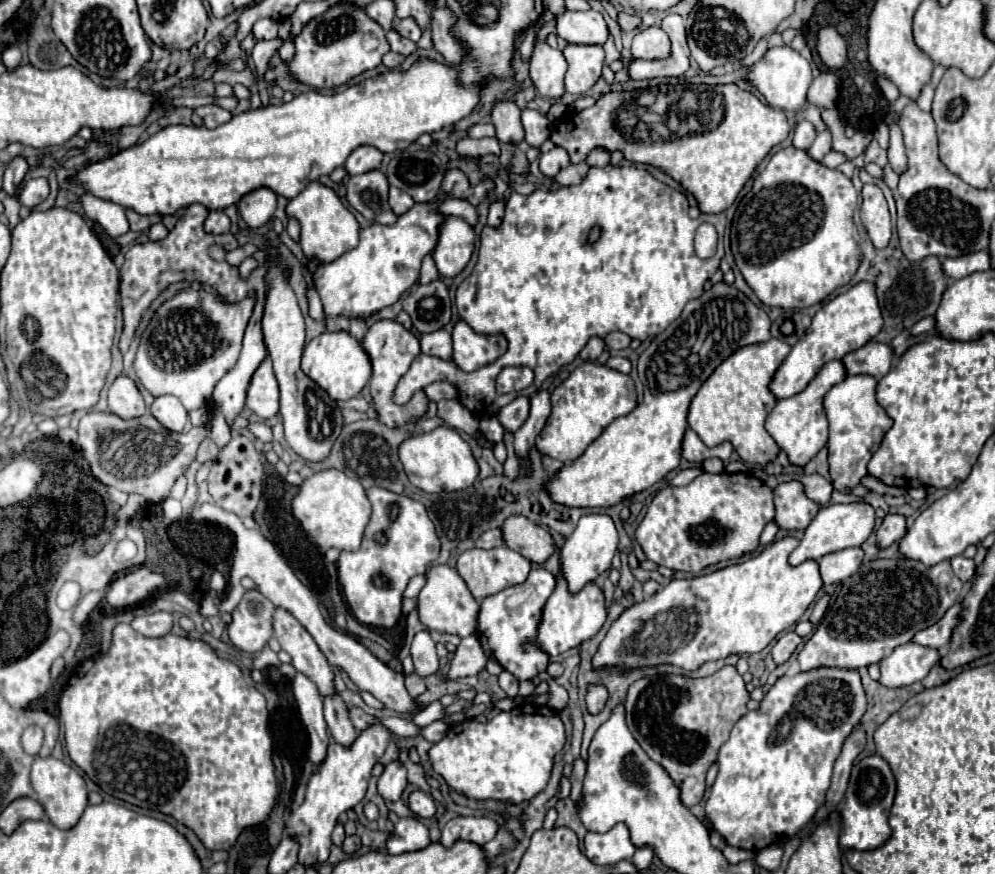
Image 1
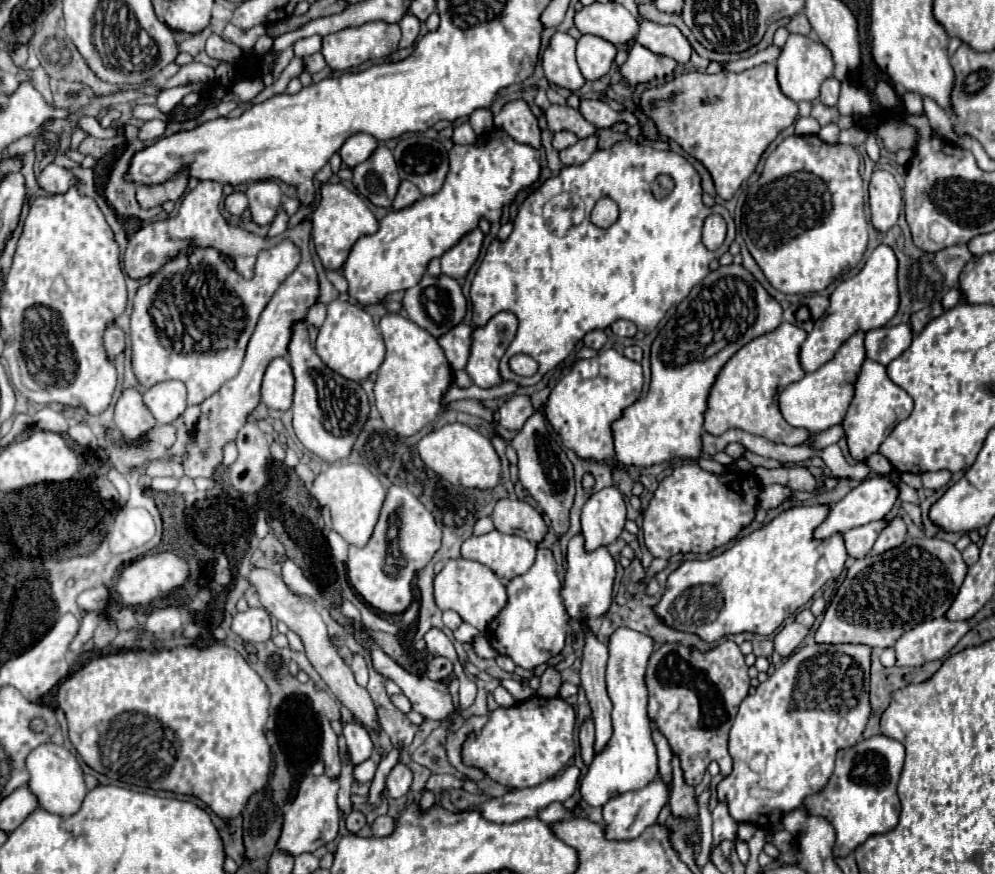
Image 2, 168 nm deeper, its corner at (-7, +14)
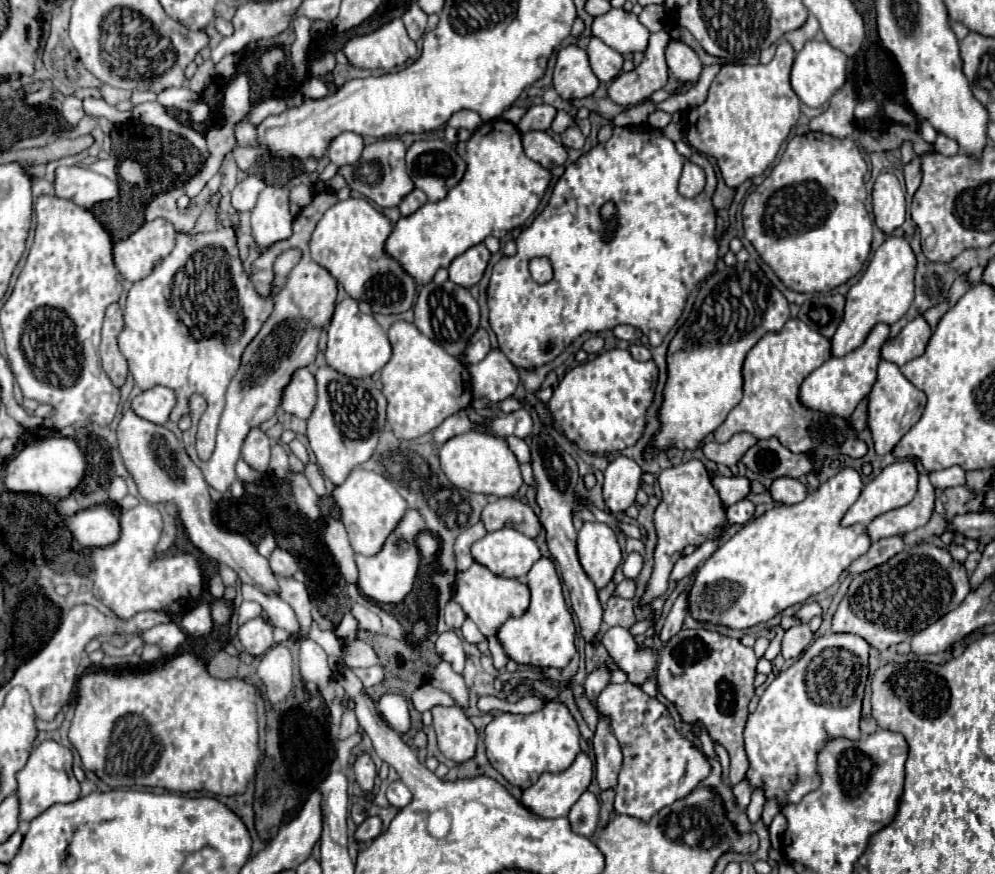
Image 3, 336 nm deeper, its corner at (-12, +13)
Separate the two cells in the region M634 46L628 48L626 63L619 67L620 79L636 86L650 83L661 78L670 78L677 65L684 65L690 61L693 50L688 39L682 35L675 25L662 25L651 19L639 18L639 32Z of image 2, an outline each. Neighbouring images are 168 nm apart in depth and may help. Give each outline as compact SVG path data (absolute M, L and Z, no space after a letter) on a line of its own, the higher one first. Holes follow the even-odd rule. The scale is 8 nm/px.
M639 18L639 32L635 41L655 55L669 57L677 65L690 61L693 50L688 39L675 25L662 25L651 19Z
M635 42L628 48L626 63L619 67L620 79L636 86L641 83L650 83L661 78L670 78L677 66L676 61L669 57L655 55L643 45Z

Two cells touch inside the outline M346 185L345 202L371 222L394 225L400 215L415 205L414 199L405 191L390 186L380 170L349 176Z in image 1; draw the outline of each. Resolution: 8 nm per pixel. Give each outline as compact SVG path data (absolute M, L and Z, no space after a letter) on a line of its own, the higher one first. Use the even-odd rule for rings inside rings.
M380 170L367 171L349 176L347 182L348 205L357 210L365 219L382 225L394 225L399 216L388 202L389 183Z
M389 186L388 202L393 212L398 216L404 215L404 213L407 213L407 211L411 210L415 205L415 201L412 197L395 186Z

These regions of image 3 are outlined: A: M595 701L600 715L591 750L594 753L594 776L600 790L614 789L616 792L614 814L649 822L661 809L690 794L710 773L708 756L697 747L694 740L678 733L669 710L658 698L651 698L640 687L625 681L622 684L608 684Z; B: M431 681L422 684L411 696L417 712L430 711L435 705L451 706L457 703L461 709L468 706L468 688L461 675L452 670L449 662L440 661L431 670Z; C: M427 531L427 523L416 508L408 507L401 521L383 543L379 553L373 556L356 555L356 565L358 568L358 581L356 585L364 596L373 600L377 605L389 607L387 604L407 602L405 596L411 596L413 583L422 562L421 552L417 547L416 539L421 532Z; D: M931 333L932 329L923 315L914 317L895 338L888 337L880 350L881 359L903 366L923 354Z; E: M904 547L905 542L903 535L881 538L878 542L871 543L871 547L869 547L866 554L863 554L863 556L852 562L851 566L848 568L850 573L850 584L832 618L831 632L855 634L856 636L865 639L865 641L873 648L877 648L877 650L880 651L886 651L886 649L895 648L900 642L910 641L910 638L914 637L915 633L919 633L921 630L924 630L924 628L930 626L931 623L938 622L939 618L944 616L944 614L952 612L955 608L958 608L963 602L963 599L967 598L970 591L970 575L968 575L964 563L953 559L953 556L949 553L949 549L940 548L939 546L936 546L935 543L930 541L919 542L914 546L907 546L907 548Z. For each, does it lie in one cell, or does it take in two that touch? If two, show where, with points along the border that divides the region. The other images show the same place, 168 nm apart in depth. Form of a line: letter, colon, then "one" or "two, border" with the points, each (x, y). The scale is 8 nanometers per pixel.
A: two, border (600, 714), (602, 713), (607, 718), (611, 732), (618, 741), (623, 756), (614, 788)
B: two, border (429, 683), (446, 691), (454, 702)
C: one
D: one
E: two, border (904, 549), (889, 557), (882, 564), (875, 565), (861, 573), (850, 576)

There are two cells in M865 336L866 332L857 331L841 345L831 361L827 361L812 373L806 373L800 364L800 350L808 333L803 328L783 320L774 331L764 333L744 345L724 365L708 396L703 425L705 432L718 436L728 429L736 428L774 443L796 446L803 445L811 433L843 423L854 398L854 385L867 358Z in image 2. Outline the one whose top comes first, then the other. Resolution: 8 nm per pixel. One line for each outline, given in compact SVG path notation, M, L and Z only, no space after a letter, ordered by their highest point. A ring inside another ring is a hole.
M783 320L774 331L752 339L739 349L724 365L710 391L703 425L705 432L718 436L736 428L774 443L803 445L809 431L785 421L778 398L785 387L806 375L800 364L800 350L807 337L803 328Z
M857 331L841 345L831 361L812 373L806 373L800 381L791 383L779 393L780 412L788 424L806 429L811 434L843 423L854 398L854 385L867 358L865 336L866 332Z

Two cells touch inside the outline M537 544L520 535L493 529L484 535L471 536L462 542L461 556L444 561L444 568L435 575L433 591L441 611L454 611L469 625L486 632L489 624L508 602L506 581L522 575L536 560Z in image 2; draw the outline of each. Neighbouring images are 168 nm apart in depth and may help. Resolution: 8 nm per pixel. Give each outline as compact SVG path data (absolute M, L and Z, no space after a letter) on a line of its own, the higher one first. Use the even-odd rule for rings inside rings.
M493 529L462 542L461 557L490 567L497 577L507 581L522 575L536 560L537 544L520 535Z
M458 556L444 561L444 568L435 575L433 591L435 601L441 611L454 611L469 625L479 631L486 632L489 624L498 616L508 602L506 581L497 577L496 573L476 561L469 561Z

